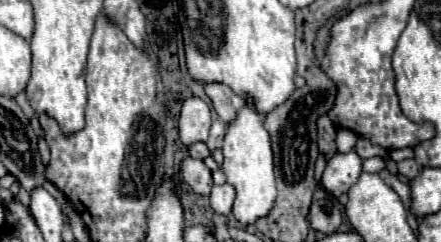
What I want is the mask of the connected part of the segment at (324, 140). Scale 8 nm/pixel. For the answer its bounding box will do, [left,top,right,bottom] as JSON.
[317,114,337,158]

